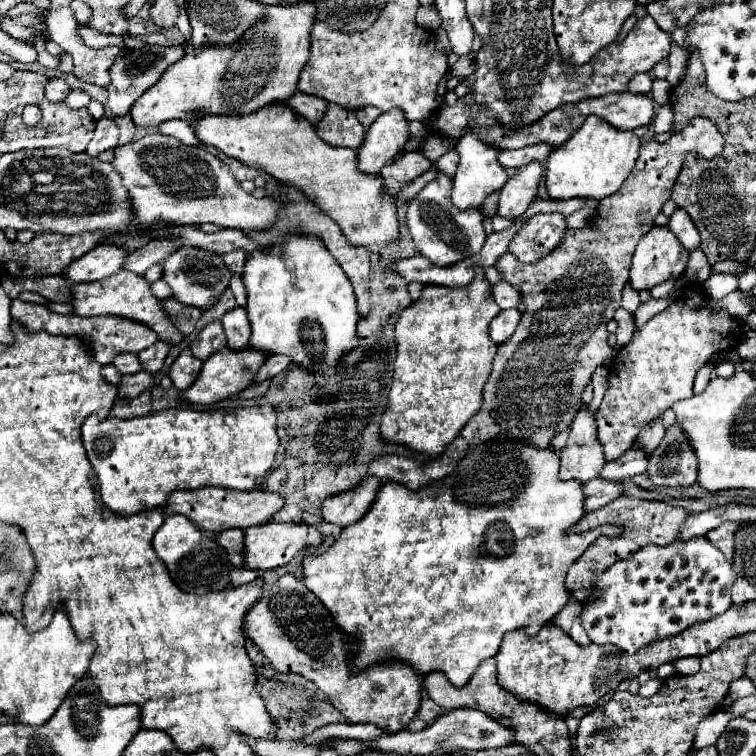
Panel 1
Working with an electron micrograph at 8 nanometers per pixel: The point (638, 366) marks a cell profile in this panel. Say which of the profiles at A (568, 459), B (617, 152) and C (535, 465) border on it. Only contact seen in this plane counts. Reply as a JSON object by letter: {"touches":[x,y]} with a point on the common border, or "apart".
{"A":{"touches":[598,440]},"B":"apart","C":"apart"}

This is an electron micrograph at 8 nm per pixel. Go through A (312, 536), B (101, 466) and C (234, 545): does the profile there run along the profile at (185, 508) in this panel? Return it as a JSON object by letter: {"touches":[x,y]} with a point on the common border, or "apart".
{"A":{"touches":[258,524]},"B":{"touches":[210,486]},"C":{"touches":[230,528]}}

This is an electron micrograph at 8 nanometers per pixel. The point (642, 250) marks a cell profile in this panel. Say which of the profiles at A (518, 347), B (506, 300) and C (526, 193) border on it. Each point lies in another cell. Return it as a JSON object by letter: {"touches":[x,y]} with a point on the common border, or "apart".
{"A":{"touches":[634,251]},"B":"apart","C":"apart"}

